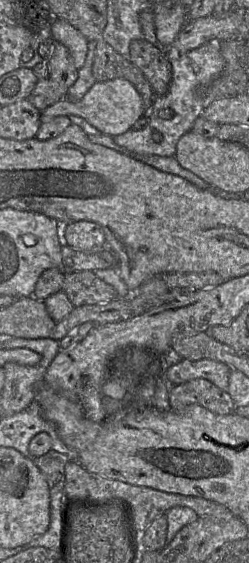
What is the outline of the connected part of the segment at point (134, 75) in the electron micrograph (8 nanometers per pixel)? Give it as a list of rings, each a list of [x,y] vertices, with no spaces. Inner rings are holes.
[[[102,38],[98,39],[92,72],[97,82],[114,79],[129,81],[140,94],[143,101],[143,116],[154,102],[157,94],[143,75],[142,71],[130,60],[116,52]]]

